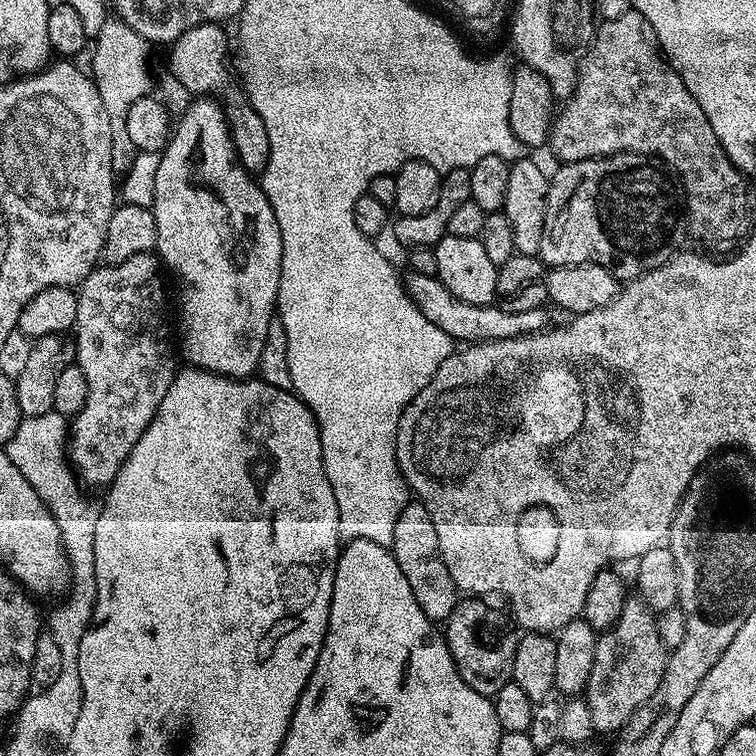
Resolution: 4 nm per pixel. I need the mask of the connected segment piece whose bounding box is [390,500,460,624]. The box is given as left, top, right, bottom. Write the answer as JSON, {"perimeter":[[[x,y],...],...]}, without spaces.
{"perimeter":[[[409,501],[403,508],[395,523],[394,538],[390,547],[410,585],[410,590],[414,593],[414,598],[418,601],[418,606],[422,607],[422,612],[433,620],[433,623],[445,623],[459,603],[460,593],[454,586],[450,570],[440,560],[438,534],[434,534],[434,522],[431,521],[430,512],[420,501]]]}

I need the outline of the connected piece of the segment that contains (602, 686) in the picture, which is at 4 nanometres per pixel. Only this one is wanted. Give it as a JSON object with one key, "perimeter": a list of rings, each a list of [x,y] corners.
{"perimeter":[[[628,598],[614,627],[599,633],[594,650],[594,670],[590,670],[590,682],[582,693],[590,706],[590,718],[594,718],[597,733],[619,733],[634,710],[658,690],[670,652],[664,647],[662,638],[658,638],[656,618],[657,613],[643,600]]]}

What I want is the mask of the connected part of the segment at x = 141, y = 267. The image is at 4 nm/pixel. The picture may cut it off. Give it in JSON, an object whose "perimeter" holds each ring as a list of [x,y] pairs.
{"perimeter":[[[143,252],[134,254],[134,258],[126,258],[126,262],[105,263],[93,268],[92,273],[78,285],[74,364],[85,375],[88,393],[80,412],[70,420],[68,459],[77,477],[87,487],[89,484],[92,488],[103,489],[112,483],[118,470],[122,470],[130,450],[134,450],[134,442],[138,442],[146,426],[150,426],[178,371],[178,363],[172,357],[172,344],[168,341],[168,316],[164,313],[168,308],[168,296],[164,293],[160,272],[161,261],[152,252]]]}

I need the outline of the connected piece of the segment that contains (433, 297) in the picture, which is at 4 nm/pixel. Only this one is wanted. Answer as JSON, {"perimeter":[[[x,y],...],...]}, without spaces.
{"perimeter":[[[409,271],[407,275],[406,287],[409,298],[422,310],[422,314],[426,314],[426,318],[430,318],[430,322],[434,322],[434,326],[446,330],[446,334],[450,334],[454,342],[464,340],[465,345],[485,344],[491,340],[529,336],[531,332],[543,332],[549,327],[547,307],[509,312],[507,308],[497,306],[495,303],[462,302],[462,298],[450,294],[450,290],[442,283],[439,276],[427,276],[414,271]]]}

